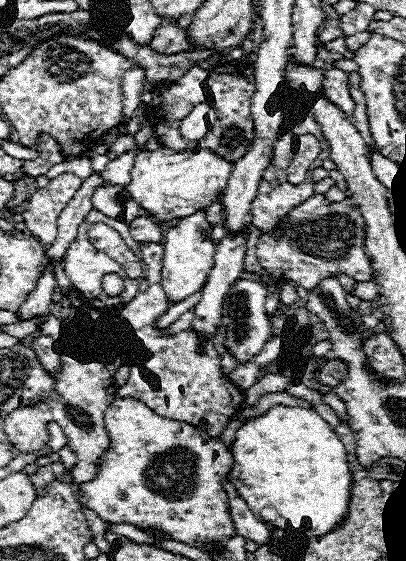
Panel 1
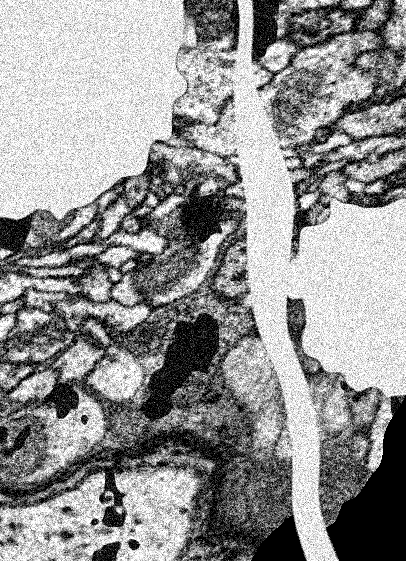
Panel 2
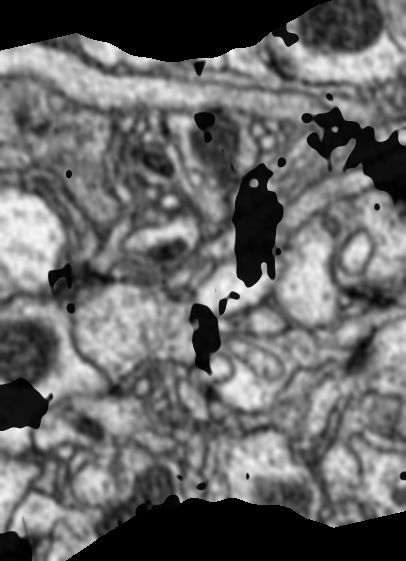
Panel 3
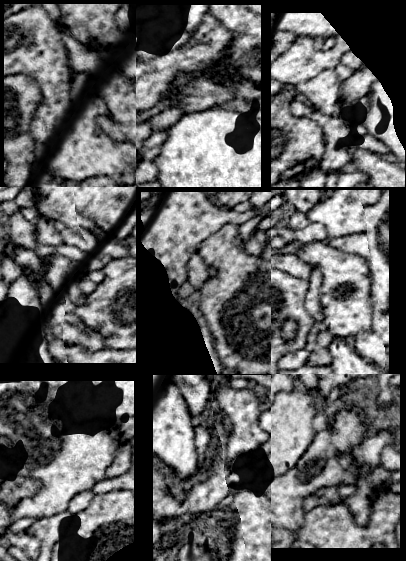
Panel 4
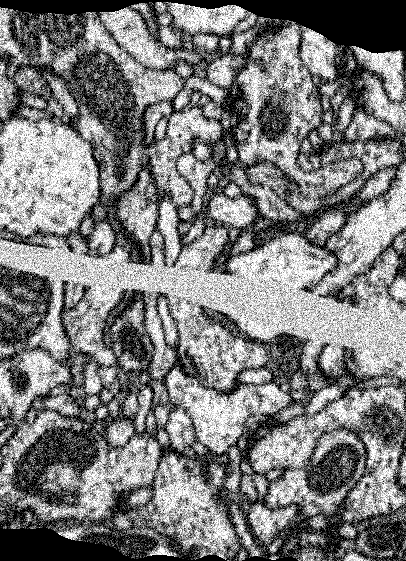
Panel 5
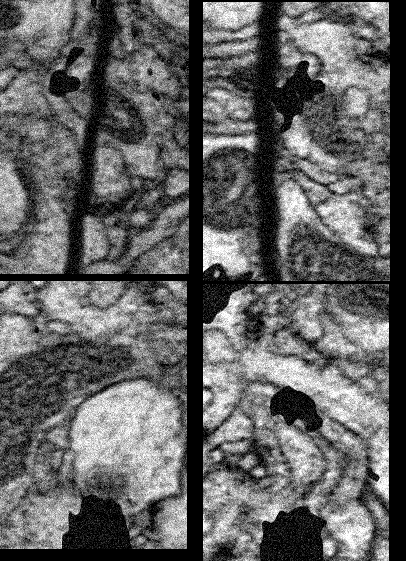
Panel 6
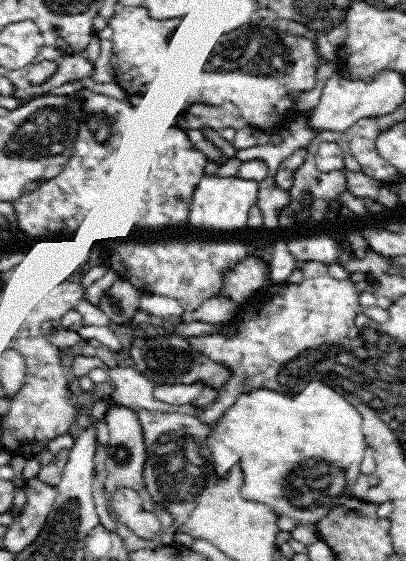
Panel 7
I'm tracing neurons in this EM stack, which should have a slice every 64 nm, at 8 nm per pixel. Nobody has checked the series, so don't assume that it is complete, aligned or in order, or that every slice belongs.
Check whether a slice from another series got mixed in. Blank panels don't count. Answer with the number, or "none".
2

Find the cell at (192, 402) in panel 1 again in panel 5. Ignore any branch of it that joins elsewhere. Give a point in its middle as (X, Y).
(85, 321)

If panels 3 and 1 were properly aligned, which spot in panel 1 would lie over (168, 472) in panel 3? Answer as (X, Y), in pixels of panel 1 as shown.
(24, 357)

